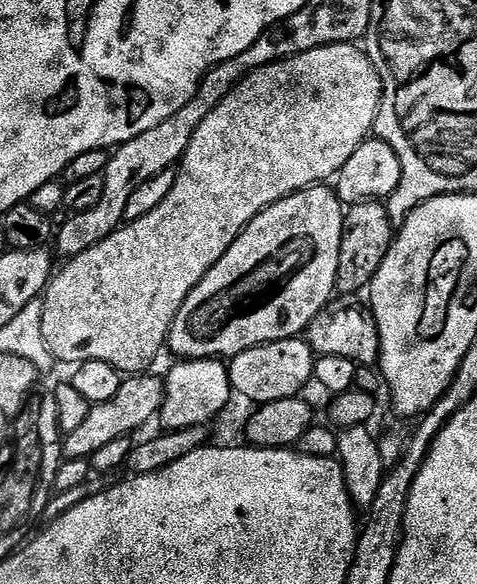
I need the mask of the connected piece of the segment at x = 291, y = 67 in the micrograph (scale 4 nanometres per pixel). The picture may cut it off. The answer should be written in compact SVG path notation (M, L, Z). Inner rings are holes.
M356 43L332 44L315 50L307 50L303 54L268 64L255 70L249 76L244 76L227 94L227 98L223 98L223 102L219 102L219 106L215 106L215 110L211 110L211 114L207 114L207 118L203 118L199 130L195 130L195 138L191 138L191 146L187 146L185 157L181 159L177 168L175 190L171 190L171 194L167 194L167 198L163 198L163 202L159 202L159 206L155 206L155 210L151 210L151 214L146 214L144 218L139 218L130 224L122 224L110 236L103 238L103 242L91 246L91 250L83 250L83 254L66 259L62 263L65 265L62 268L60 265L59 271L45 287L43 338L51 350L54 361L61 363L62 360L63 363L69 364L68 366L76 366L88 360L94 360L95 362L107 362L111 366L115 366L115 370L122 374L148 373L152 369L149 367L156 362L161 348L163 352L166 347L169 331L187 294L191 294L191 290L195 290L195 286L208 274L211 266L215 266L215 262L219 262L219 258L223 258L223 254L227 254L227 250L235 242L235 238L239 238L242 230L264 208L269 208L275 202L279 202L291 194L302 192L304 188L311 188L315 184L325 184L336 177L347 162L347 158L351 158L351 154L355 154L355 150L363 141L370 139L381 115L382 95L379 74L368 55Z

